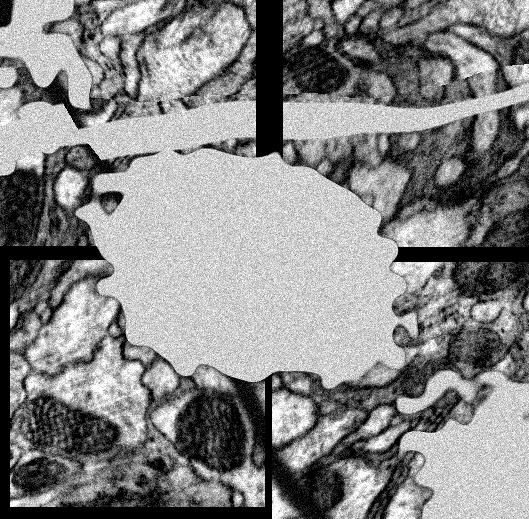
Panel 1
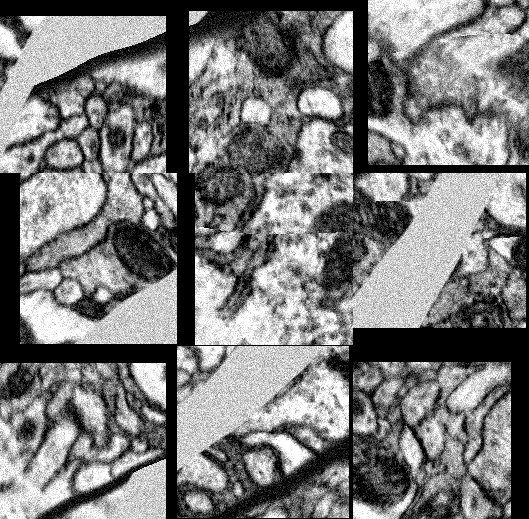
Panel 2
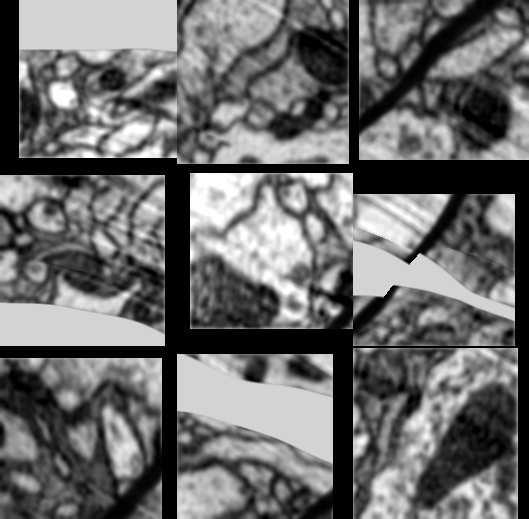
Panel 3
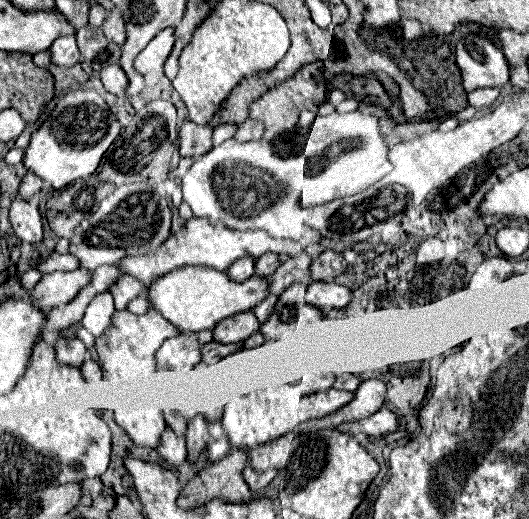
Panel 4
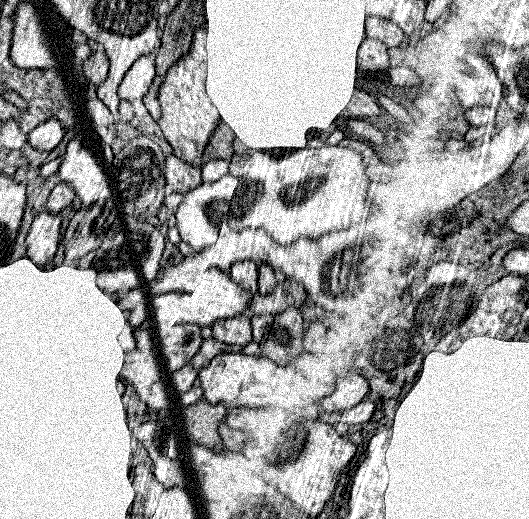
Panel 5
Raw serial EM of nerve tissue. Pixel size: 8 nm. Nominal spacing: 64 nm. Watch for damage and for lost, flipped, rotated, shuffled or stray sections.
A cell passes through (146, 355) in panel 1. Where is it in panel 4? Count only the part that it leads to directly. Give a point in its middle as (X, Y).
(74, 352)

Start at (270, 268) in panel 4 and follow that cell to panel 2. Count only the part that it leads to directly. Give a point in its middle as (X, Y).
(96, 110)

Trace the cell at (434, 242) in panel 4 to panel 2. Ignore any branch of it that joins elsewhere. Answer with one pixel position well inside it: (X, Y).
(260, 113)

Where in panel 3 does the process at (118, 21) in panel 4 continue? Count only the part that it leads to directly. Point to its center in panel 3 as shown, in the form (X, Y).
(106, 205)

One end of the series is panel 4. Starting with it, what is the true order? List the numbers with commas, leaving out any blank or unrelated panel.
4, 5, 3, 2, 1

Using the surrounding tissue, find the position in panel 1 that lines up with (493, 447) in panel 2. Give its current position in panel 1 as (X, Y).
(152, 76)

